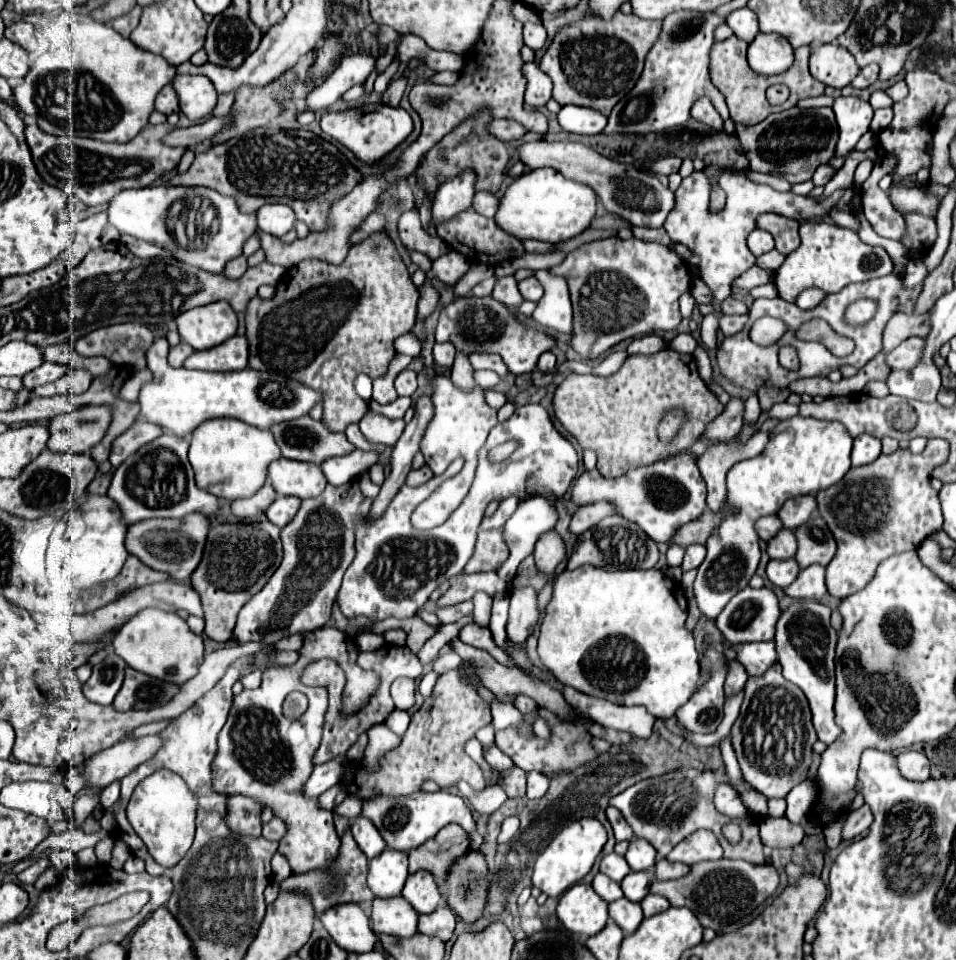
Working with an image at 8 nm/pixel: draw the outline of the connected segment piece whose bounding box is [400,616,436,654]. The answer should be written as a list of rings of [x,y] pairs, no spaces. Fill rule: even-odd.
[[[412,616],[412,618],[408,618],[408,620],[402,620],[400,626],[402,626],[402,630],[408,634],[408,648],[410,648],[414,654],[422,648],[422,644],[424,644],[430,636],[436,634],[436,628],[430,628],[430,626],[428,626],[424,620],[420,620],[418,616]]]

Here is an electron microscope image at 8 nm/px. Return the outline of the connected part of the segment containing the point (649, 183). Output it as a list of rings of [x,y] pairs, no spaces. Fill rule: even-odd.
[[[530,142],[518,146],[520,160],[530,168],[542,168],[552,166],[558,172],[562,172],[566,178],[582,182],[590,186],[600,200],[604,202],[604,208],[634,226],[648,226],[648,228],[660,228],[668,214],[674,210],[674,192],[668,186],[662,186],[662,182],[656,176],[650,176],[632,164],[622,164],[616,160],[610,160],[596,150],[576,144],[576,142]]]

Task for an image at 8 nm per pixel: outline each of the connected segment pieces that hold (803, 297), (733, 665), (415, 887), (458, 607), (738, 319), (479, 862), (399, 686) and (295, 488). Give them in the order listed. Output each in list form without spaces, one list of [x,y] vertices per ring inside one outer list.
[[[806,288],[806,290],[802,290],[802,292],[796,296],[794,304],[796,304],[800,310],[812,310],[812,308],[818,306],[818,302],[822,302],[826,296],[828,296],[828,292],[820,290],[820,288]]]
[[[726,660],[726,666],[728,666],[728,674],[726,674],[724,688],[726,688],[726,696],[730,696],[730,694],[736,694],[744,688],[748,674],[742,668],[742,664],[738,664],[738,660]]]
[[[430,872],[410,874],[406,884],[404,884],[402,896],[412,904],[412,908],[418,914],[434,912],[442,900],[442,894],[440,894],[434,878],[430,876]]]
[[[460,602],[454,606],[446,606],[446,608],[436,608],[436,616],[440,620],[440,624],[448,624],[448,622],[458,622],[462,616],[472,614],[472,602]]]
[[[722,314],[722,320],[720,320],[720,330],[724,332],[724,336],[730,336],[730,334],[736,334],[744,328],[746,324],[746,316],[726,316]]]
[[[470,850],[466,856],[458,858],[450,866],[450,874],[444,878],[444,886],[448,908],[452,908],[462,922],[474,924],[480,920],[484,916],[486,892],[490,888],[484,854]]]
[[[398,678],[392,684],[392,698],[394,698],[396,708],[400,708],[400,710],[412,708],[414,702],[416,702],[416,698],[414,698],[414,680]]]
[[[278,458],[270,464],[268,482],[278,494],[296,496],[300,500],[318,496],[326,486],[326,476],[322,468],[310,462],[294,462]]]

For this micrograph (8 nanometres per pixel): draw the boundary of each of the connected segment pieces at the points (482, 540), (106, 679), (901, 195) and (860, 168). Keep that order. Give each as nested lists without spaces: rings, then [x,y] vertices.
[[[502,528],[480,530],[472,558],[464,566],[464,572],[492,572],[508,558],[506,540],[502,540]]]
[[[108,652],[106,660],[102,660],[92,668],[92,676],[82,686],[84,696],[94,704],[110,706],[122,686],[124,668],[126,668],[126,662],[118,654]]]
[[[892,188],[890,200],[898,212],[922,212],[926,216],[936,216],[936,210],[940,206],[934,196],[928,196],[918,188]]]
[[[865,159],[856,168],[854,173],[854,183],[862,184],[864,183],[868,176],[870,175],[872,168],[876,160]]]

